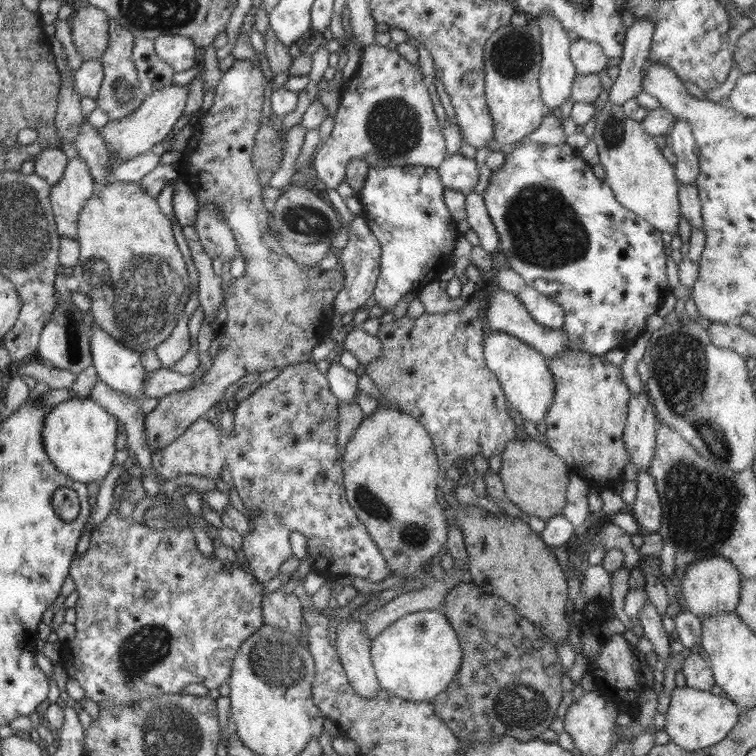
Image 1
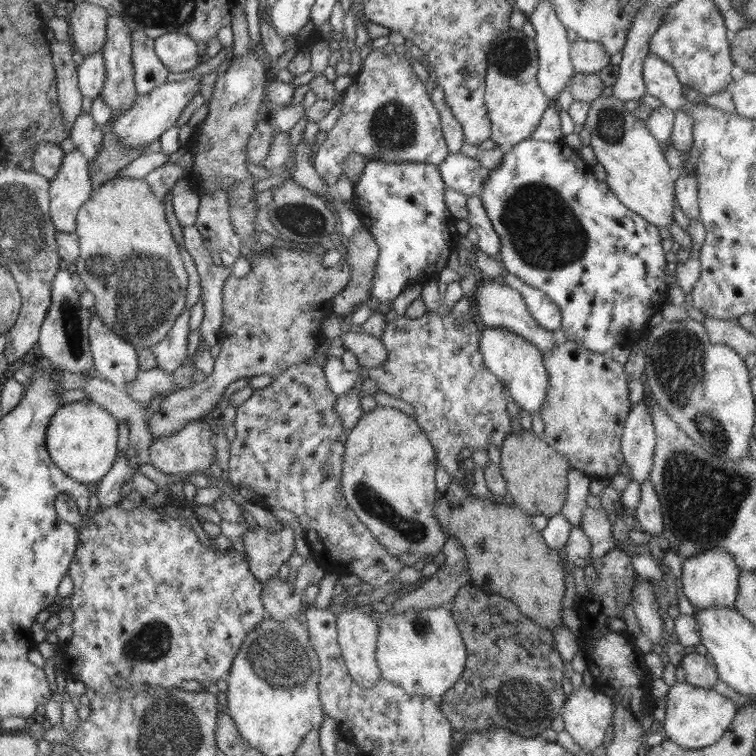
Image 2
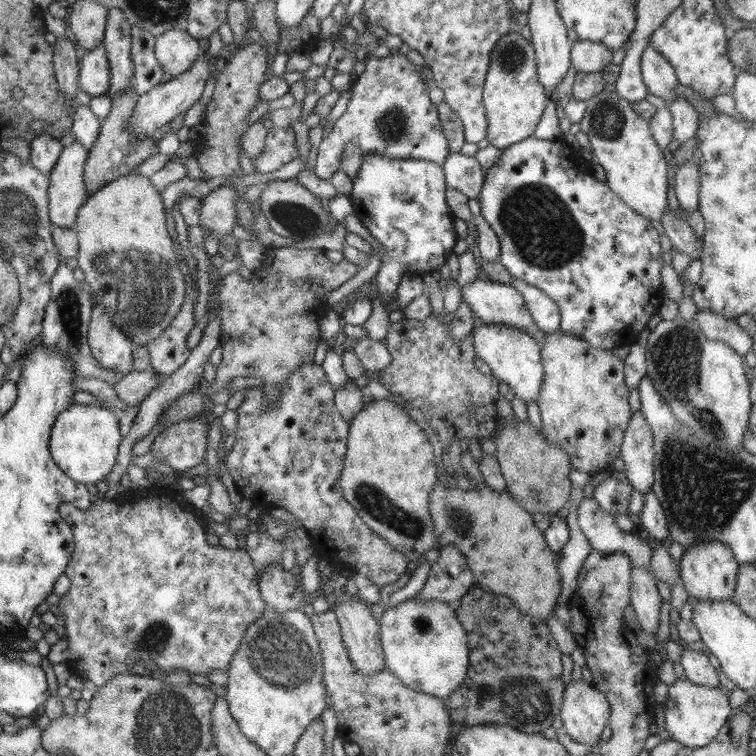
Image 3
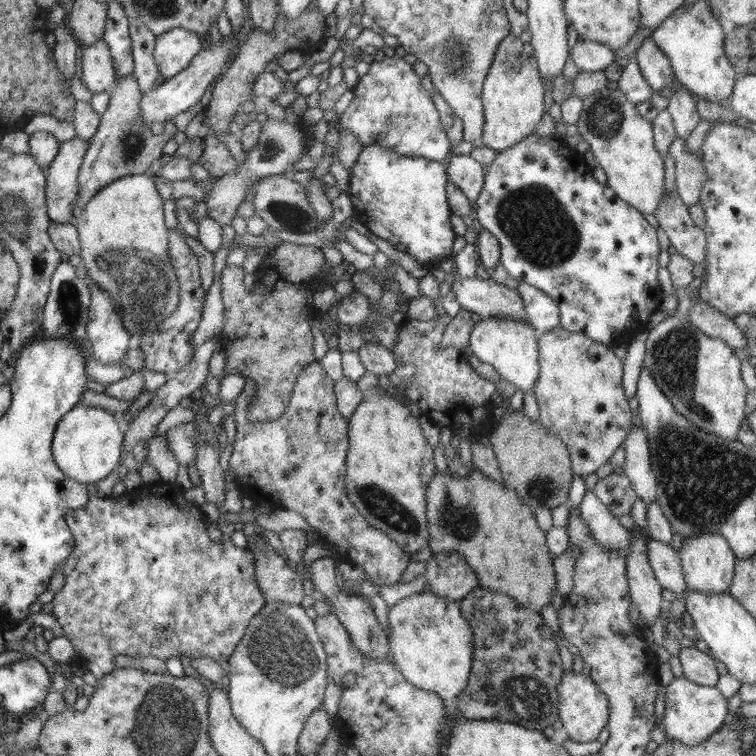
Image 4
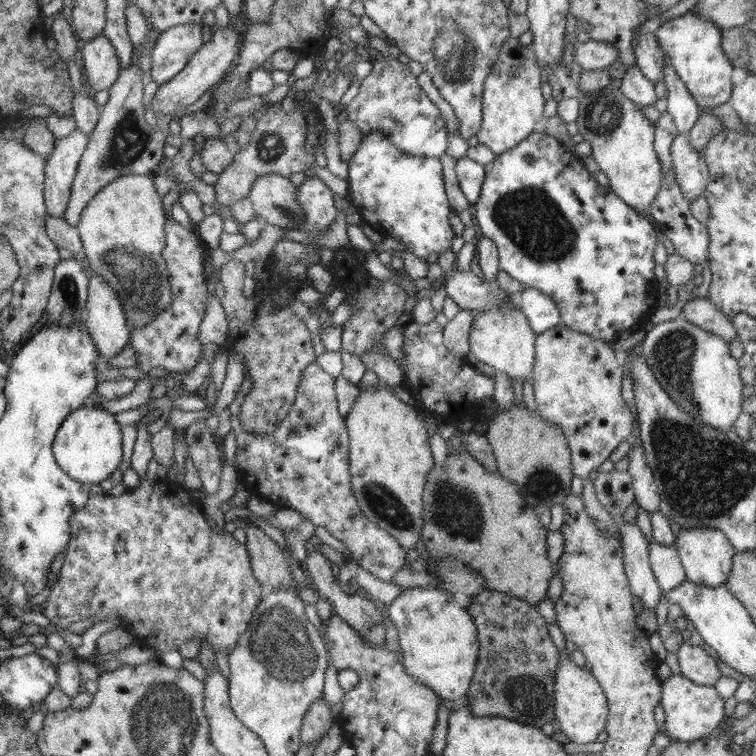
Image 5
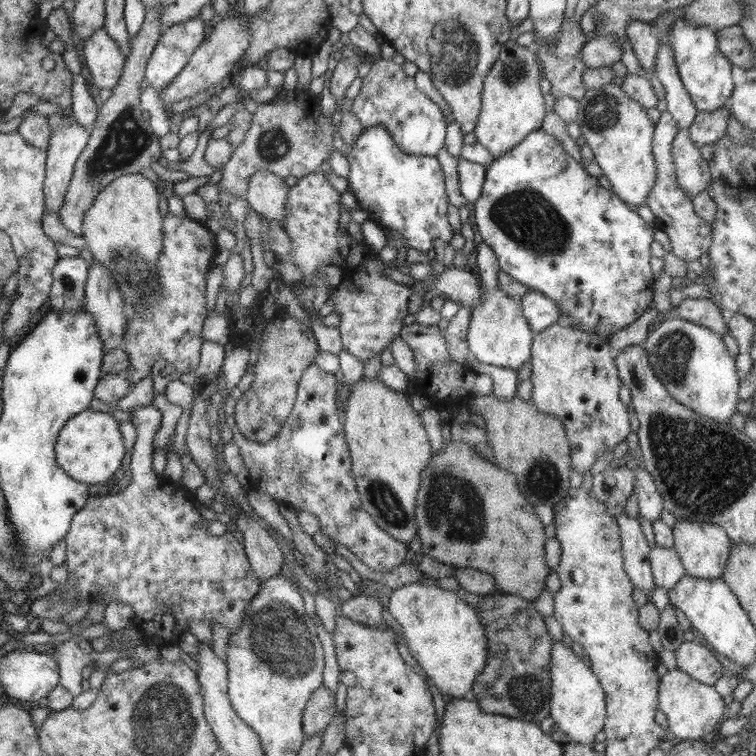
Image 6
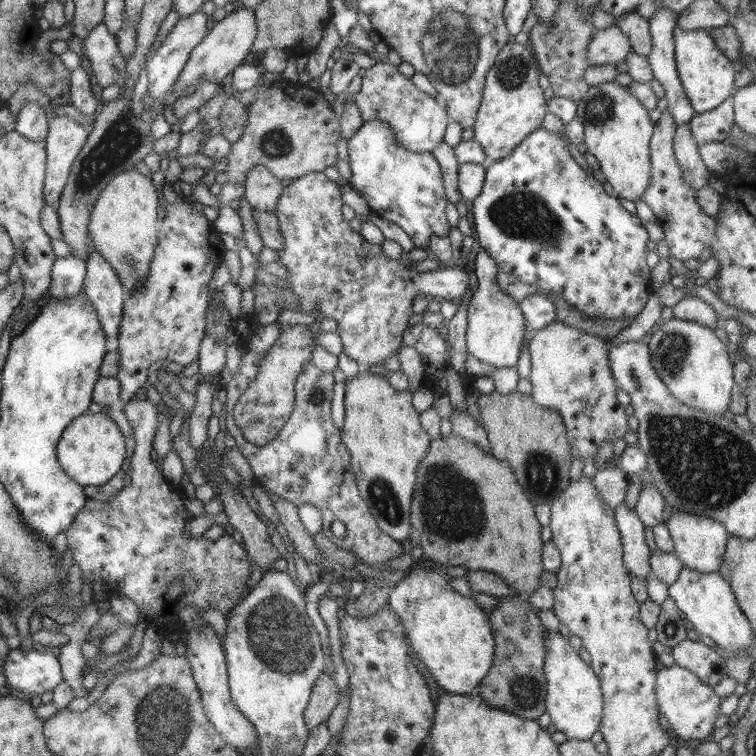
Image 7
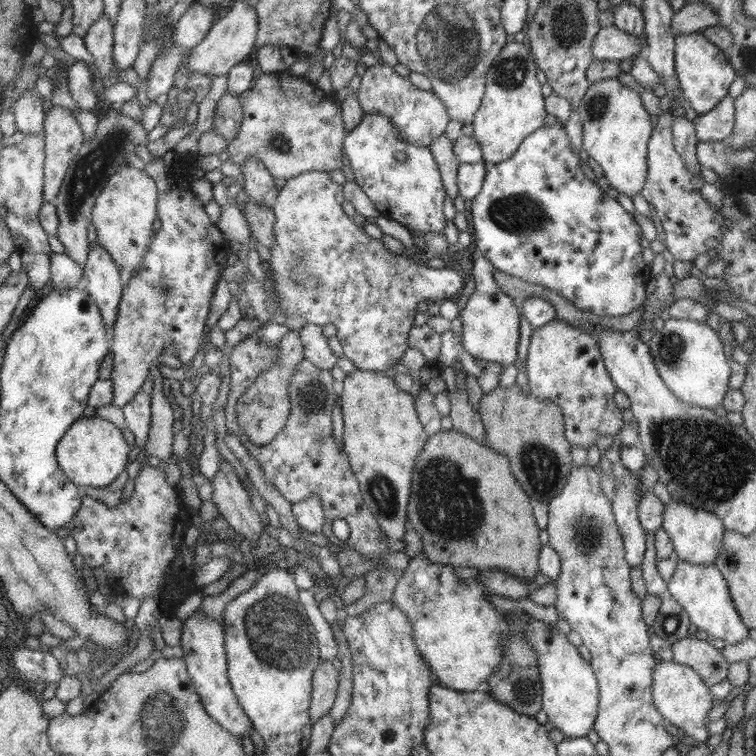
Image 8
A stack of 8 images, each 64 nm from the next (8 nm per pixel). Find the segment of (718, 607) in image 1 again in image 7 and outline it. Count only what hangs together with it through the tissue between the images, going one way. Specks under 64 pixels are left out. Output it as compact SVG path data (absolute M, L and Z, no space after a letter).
M676 509L672 510L672 515L665 525L673 540L673 553L684 566L703 573L716 572L720 568L729 533L720 521Z

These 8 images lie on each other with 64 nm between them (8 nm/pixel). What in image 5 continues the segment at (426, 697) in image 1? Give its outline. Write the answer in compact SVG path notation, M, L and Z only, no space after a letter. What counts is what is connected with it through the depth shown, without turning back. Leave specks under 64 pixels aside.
M410 587L403 590L384 610L398 630L401 653L397 657L400 664L404 666L404 671L408 671L408 676L424 684L426 688L430 688L442 701L465 702L476 662L478 662L479 646L477 626L468 614L467 608L454 601L454 596L448 591L432 587Z

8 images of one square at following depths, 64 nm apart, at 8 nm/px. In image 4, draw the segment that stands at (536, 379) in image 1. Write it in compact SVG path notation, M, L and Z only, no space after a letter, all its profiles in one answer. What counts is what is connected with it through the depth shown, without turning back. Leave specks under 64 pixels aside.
M481 318L477 319L470 335L468 351L476 358L491 364L504 382L512 383L524 394L535 387L540 367L537 339L539 334L529 324L510 318Z

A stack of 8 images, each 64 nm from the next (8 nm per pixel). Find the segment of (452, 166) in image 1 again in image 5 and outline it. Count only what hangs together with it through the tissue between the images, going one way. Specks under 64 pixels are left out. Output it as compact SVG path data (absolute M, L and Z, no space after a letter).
M467 156L456 159L456 167L454 167L456 180L458 180L459 188L471 204L479 200L486 169L487 167L478 164Z

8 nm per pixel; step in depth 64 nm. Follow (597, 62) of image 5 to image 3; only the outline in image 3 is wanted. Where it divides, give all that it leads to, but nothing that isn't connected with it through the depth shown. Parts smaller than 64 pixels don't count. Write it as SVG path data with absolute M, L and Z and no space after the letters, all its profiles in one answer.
M580 38L572 43L571 61L577 71L585 73L601 70L611 62L612 51L603 44Z

